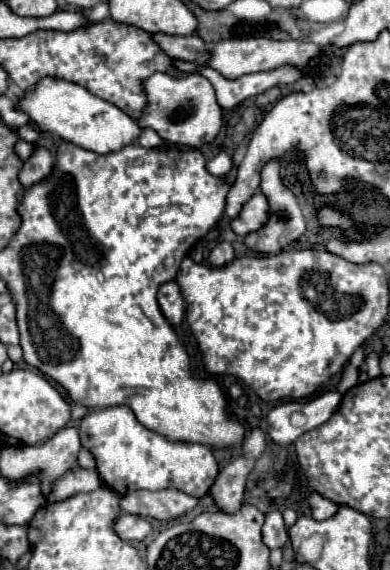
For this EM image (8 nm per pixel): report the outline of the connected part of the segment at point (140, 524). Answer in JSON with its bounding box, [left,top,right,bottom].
[115,513,151,541]

